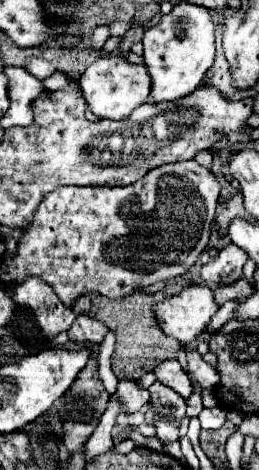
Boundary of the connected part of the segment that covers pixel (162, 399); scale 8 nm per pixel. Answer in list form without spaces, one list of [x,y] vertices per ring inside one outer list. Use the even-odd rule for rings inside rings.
[[[160,381],[150,385],[150,399],[156,409],[156,437],[170,437],[170,443],[178,441],[178,425],[186,413],[186,401]]]

